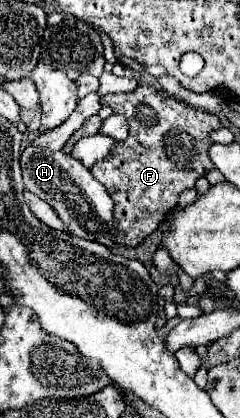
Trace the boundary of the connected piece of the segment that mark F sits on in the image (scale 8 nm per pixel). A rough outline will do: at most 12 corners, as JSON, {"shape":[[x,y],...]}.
{"shape":[[139,84],[101,104],[129,136],[91,174],[137,246],[213,168],[215,114]]}

